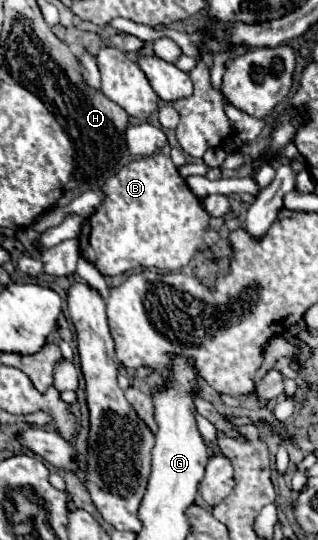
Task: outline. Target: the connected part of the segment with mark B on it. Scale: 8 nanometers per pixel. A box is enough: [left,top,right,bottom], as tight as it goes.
[79,153,219,277]

